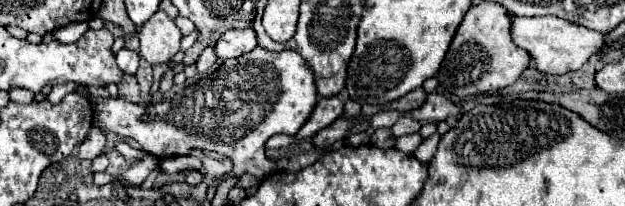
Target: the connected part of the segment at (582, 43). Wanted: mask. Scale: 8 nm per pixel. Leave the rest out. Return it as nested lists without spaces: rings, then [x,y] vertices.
[[[540,16],[540,18],[514,18],[512,20],[512,38],[522,46],[534,60],[536,68],[548,74],[566,74],[584,66],[592,54],[598,54],[604,46],[608,32],[596,32],[586,26],[568,22],[558,16]]]

